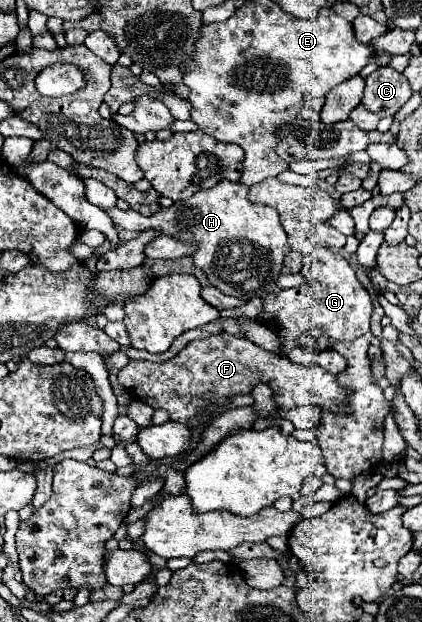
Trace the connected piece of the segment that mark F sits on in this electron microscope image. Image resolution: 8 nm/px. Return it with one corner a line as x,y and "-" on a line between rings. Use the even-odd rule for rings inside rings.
225,331
189,343
179,355
165,363
129,361
117,373
117,381
131,393
133,399
147,403
153,409
165,409
173,421
189,427
199,427
211,421
195,419
201,409
209,405
227,405
229,395
251,393
259,383
267,383
273,389
273,399
281,409
317,405
331,413
343,413
343,409
347,409
347,397
351,397
351,389
343,389
337,375
327,373
319,365
305,367
291,363
285,355
269,353
249,339
239,339

